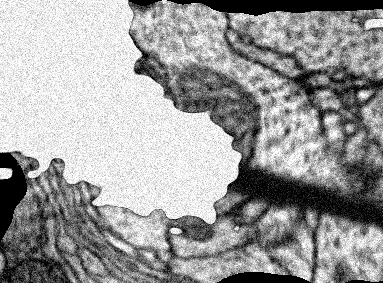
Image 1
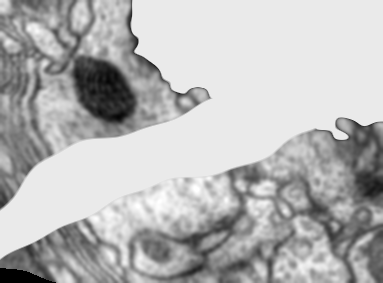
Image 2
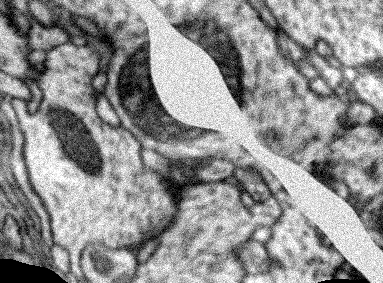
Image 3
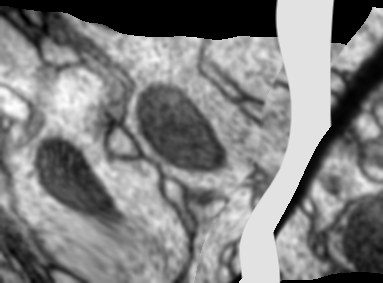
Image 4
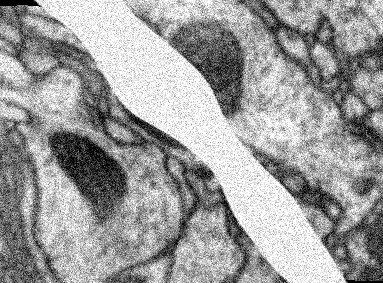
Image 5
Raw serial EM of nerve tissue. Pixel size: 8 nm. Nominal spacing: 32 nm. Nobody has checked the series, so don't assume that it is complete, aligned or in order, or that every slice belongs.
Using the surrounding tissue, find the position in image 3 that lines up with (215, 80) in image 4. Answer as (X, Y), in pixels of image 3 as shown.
(250, 2)

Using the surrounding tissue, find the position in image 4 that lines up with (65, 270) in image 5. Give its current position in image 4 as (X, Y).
(60, 247)

